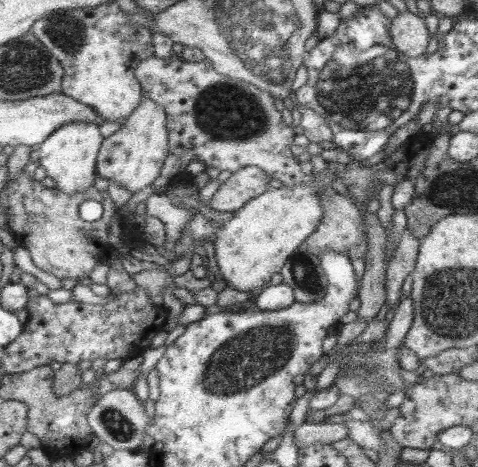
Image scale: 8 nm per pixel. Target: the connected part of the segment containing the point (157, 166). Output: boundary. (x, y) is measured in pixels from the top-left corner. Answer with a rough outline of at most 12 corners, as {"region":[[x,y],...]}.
{"region":[[141,100],[105,138],[97,172],[132,195],[169,155],[164,108]]}

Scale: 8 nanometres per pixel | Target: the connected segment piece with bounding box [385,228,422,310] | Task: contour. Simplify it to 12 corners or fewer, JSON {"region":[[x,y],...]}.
{"region":[[408,228],[385,272],[386,308],[400,300],[421,240]]}

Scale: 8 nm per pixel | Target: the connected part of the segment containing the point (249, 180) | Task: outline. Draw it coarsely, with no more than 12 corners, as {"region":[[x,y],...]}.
{"region":[[244,167],[209,201],[220,212],[238,211],[272,189],[271,177]]}

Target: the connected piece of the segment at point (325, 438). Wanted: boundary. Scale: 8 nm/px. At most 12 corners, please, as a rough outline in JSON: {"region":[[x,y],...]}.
{"region":[[305,422],[294,430],[298,448],[338,442],[344,423]]}

